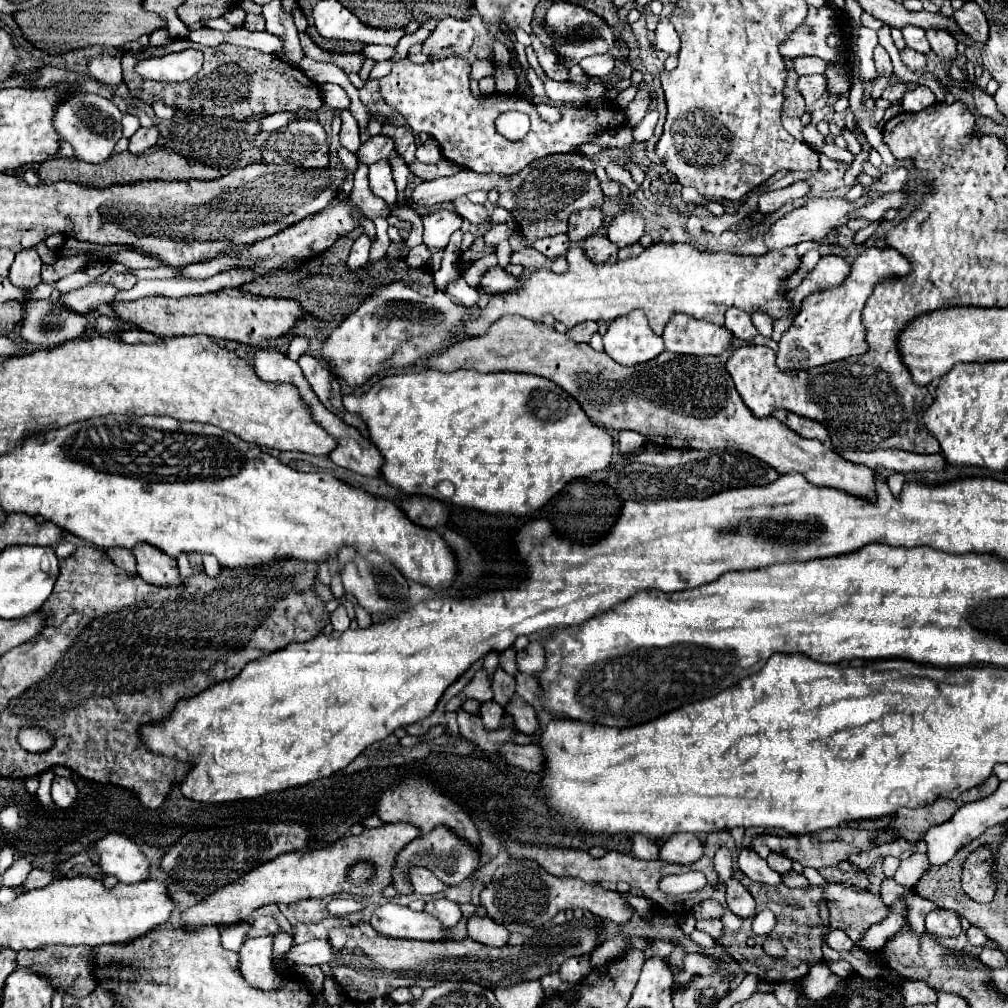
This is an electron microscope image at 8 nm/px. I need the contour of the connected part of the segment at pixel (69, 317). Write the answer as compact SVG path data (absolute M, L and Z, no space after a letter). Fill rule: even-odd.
M29 300L29 312L25 316L21 338L31 346L57 346L77 336L83 336L91 326L89 316L77 316L69 310L49 304L47 300Z

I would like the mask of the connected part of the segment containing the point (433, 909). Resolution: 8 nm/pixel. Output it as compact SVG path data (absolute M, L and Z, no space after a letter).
M433 900L425 904L425 912L435 916L445 928L453 928L461 920L461 910L455 902L451 900Z

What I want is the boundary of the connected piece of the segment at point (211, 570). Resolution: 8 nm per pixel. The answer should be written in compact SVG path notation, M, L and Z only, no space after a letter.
M209 554L202 555L203 564L205 564L205 574L211 578L217 578L221 574L221 566L219 562L215 562L215 558L211 558Z

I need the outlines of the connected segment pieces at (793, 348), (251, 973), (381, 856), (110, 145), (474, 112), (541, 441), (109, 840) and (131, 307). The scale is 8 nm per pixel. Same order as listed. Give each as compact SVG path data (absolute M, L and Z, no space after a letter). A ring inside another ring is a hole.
M865 246L863 252L853 260L849 276L831 288L819 290L809 294L803 304L801 312L791 324L787 332L783 332L779 340L777 352L777 366L781 370L799 372L813 366L829 364L835 360L843 360L849 356L861 356L869 348L865 340L865 326L861 322L861 312L867 298L873 294L873 288L879 282L897 280L907 276L913 270L911 262L895 248L879 248L879 246Z
M273 936L251 938L239 950L243 976L253 984L261 986L261 990L271 990L283 984L283 976L271 966L271 940Z
M397 822L397 824L385 824L381 828L365 830L361 836L339 838L337 842L325 848L283 854L255 868L253 872L239 878L237 882L219 888L215 894L197 902L195 906L187 908L181 914L181 928L187 932L193 932L203 926L239 924L239 922L249 920L253 910L265 904L281 904L281 902L291 904L291 902L299 902L305 898L325 898L325 896L333 896L339 892L349 892L349 894L359 894L359 896L383 894L383 890L391 886L391 868L395 864L395 856L417 836L419 836L419 830L415 830L415 826ZM359 860L371 860L377 868L375 882L371 886L351 886L349 882L345 882L347 866Z
M89 92L67 94L63 98L63 102L59 102L59 106L55 106L53 128L57 130L61 140L65 140L73 146L75 156L89 164L105 162L113 154L117 140L123 136L119 108L111 100L101 98L97 94L89 94Z
M459 56L425 62L421 66L411 64L409 60L401 60L393 66L391 74L381 78L379 82L385 102L407 120L413 134L427 132L439 142L441 152L447 160L475 172L515 174L537 158L557 152L573 152L591 136L625 124L625 114L619 108L613 110L611 102L609 108L603 108L599 112L585 108L561 110L563 118L557 124L549 126L539 118L535 104L525 98L495 94L495 98L491 100L477 100L469 90L469 62ZM507 110L519 110L529 114L531 118L529 134L517 142L503 138L495 130L495 118Z
M431 368L391 374L361 396L343 396L343 406L367 424L369 440L385 458L381 476L391 488L443 500L435 486L449 480L455 486L455 494L449 498L451 504L491 514L527 516L539 510L567 482L605 470L613 454L613 438L601 426L593 424L567 392L561 392L551 380L533 374L503 372L487 376L475 370L445 374ZM547 396L549 400L557 400L555 408L549 406Z
M113 832L97 838L89 850L93 850L99 858L97 868L101 874L115 876L119 882L133 884L143 882L149 876L149 862L143 856L141 848L123 834Z
M223 288L213 294L185 296L185 298L139 298L135 302L121 302L113 306L115 316L133 322L141 330L153 332L161 338L207 334L211 338L227 338L243 342L249 346L261 346L267 340L277 340L293 332L293 328L303 320L305 308L291 298L267 298L239 288Z

